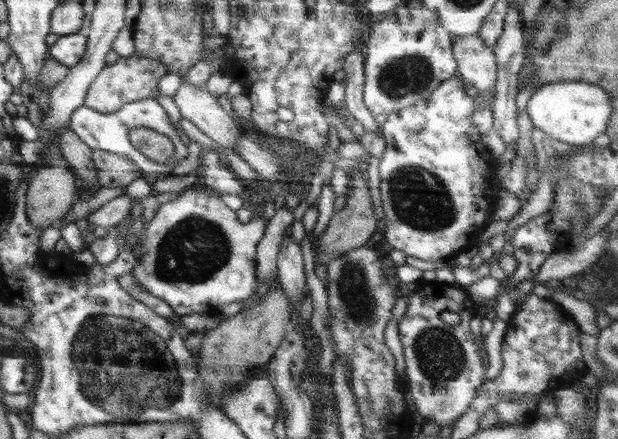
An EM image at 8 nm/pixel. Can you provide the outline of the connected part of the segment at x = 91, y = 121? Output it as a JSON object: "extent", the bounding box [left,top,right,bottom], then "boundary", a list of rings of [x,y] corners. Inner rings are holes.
{"extent":[68,98,189,200],"boundary":[[[156,98],[131,101],[123,104],[119,110],[113,111],[112,113],[99,112],[83,104],[78,109],[75,109],[73,116],[70,118],[68,128],[73,130],[73,132],[93,150],[102,149],[103,151],[127,156],[131,162],[139,166],[139,169],[143,173],[142,177],[138,177],[135,181],[132,181],[125,189],[125,194],[135,200],[146,197],[152,193],[150,180],[169,176],[175,165],[180,162],[185,162],[186,157],[189,155],[188,147],[185,146],[181,138],[179,138],[176,128],[169,120],[167,111],[157,102]],[[136,128],[153,129],[159,133],[165,134],[165,136],[169,137],[171,142],[173,142],[175,153],[173,153],[171,158],[165,163],[159,163],[153,161],[151,158],[143,157],[141,151],[135,148],[128,139],[129,131]]]}

